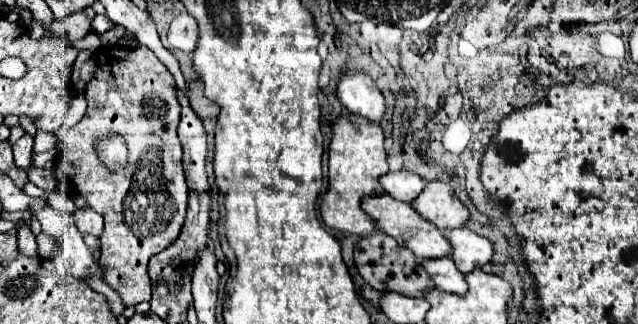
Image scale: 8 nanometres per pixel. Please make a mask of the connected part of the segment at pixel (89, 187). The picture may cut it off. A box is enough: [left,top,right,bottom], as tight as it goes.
[64,46,186,306]

